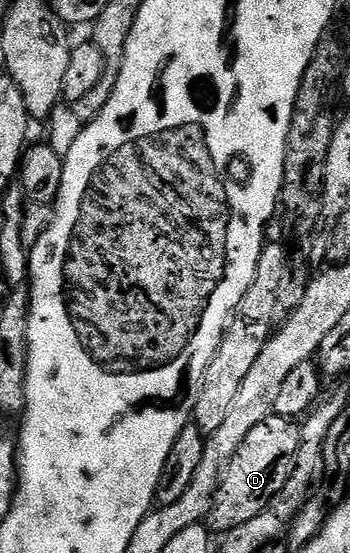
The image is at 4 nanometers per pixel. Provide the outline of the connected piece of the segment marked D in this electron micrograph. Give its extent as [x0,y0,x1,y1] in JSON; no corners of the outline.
[205,414,301,534]

